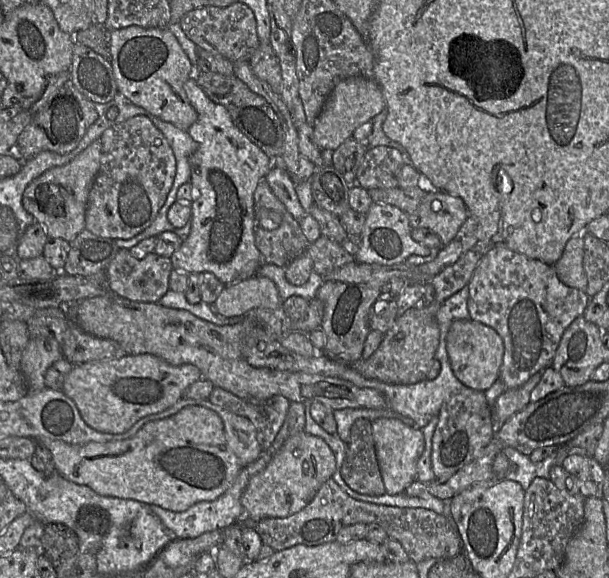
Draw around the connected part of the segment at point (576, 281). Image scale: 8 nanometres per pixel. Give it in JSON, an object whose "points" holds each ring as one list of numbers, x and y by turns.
{"points":[[582,235,571,238,554,269,559,280,568,287,586,292,588,280,583,266,584,239]]}

